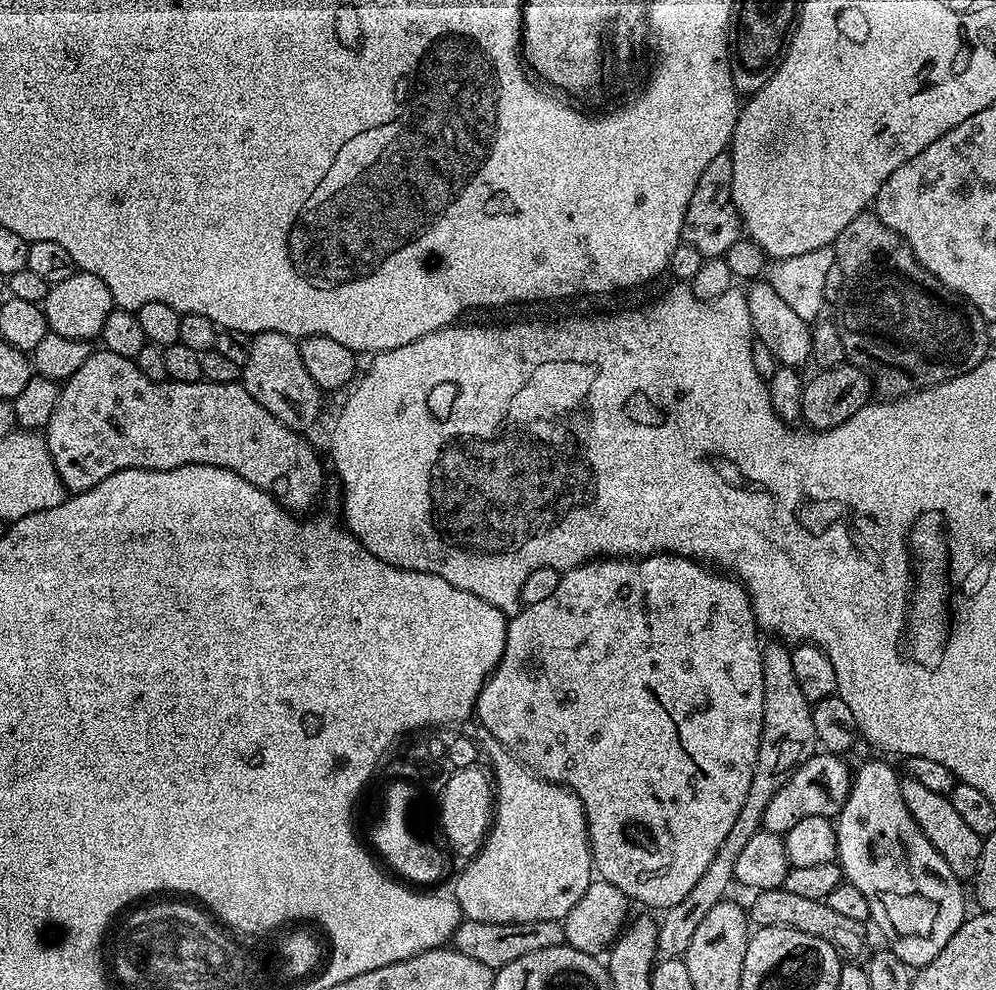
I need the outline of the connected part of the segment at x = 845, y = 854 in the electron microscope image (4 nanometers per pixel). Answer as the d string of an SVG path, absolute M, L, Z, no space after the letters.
M868 760L859 769L855 769L852 778L852 789L846 798L846 806L842 806L840 815L835 817L836 826L836 855L840 869L844 872L844 880L847 883L858 886L858 890L862 890L862 894L866 894L866 902L870 902L870 920L880 927L882 935L888 939L887 947L894 954L898 954L898 958L902 962L906 962L908 967L913 970L919 970L925 964L934 962L934 958L938 958L938 954L942 954L942 950L946 950L946 942L950 942L950 938L954 938L954 934L964 924L966 919L966 911L964 912L964 888L961 877L956 875L956 871L950 866L950 862L946 862L946 858L942 858L942 854L938 854L938 850L934 850L934 846L930 842L930 838L924 836L924 832L918 824L914 822L914 818L910 814L910 810L906 810L906 802L902 802L902 790L900 789L901 777L896 776L896 772L884 760Z

